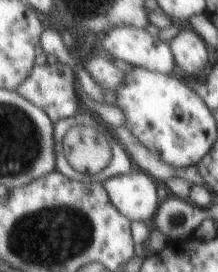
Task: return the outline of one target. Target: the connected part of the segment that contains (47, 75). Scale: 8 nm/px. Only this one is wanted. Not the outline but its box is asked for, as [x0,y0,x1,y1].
[16,61,82,123]

